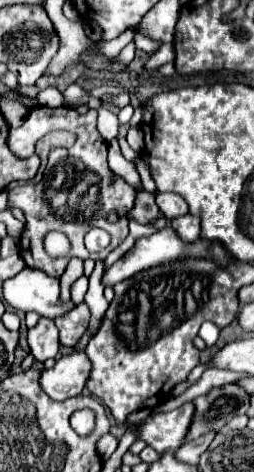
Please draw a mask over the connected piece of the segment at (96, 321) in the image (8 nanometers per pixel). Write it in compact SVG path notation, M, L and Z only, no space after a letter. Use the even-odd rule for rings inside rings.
M95 265L95 271L91 273L91 277L89 277L89 291L87 291L87 295L85 295L85 303L89 305L89 309L91 309L91 323L89 323L89 335L95 335L97 331L99 331L99 325L101 325L101 319L103 319L103 315L105 315L105 311L107 311L107 299L103 297L103 287L101 287L101 283L99 283L99 277L101 277L101 271L103 271L103 267L99 267L99 265Z

